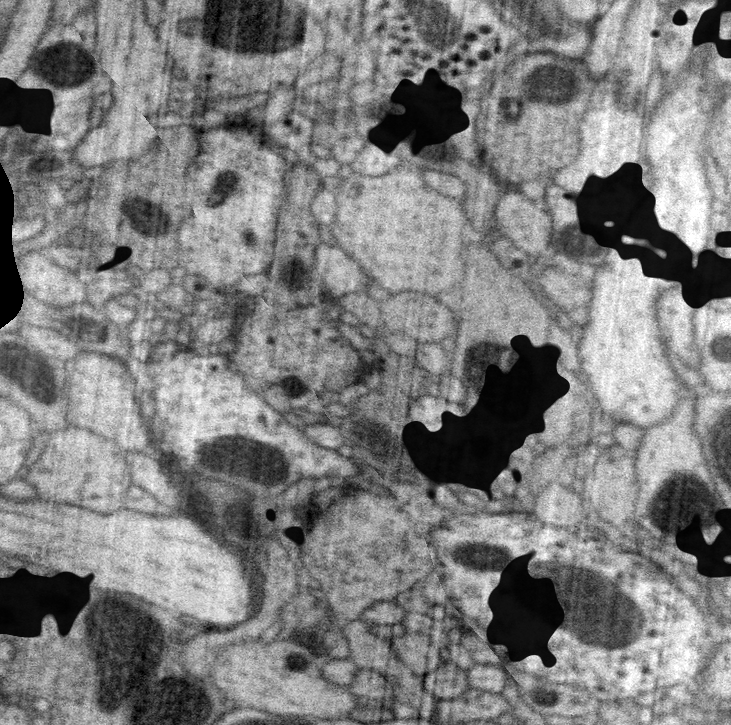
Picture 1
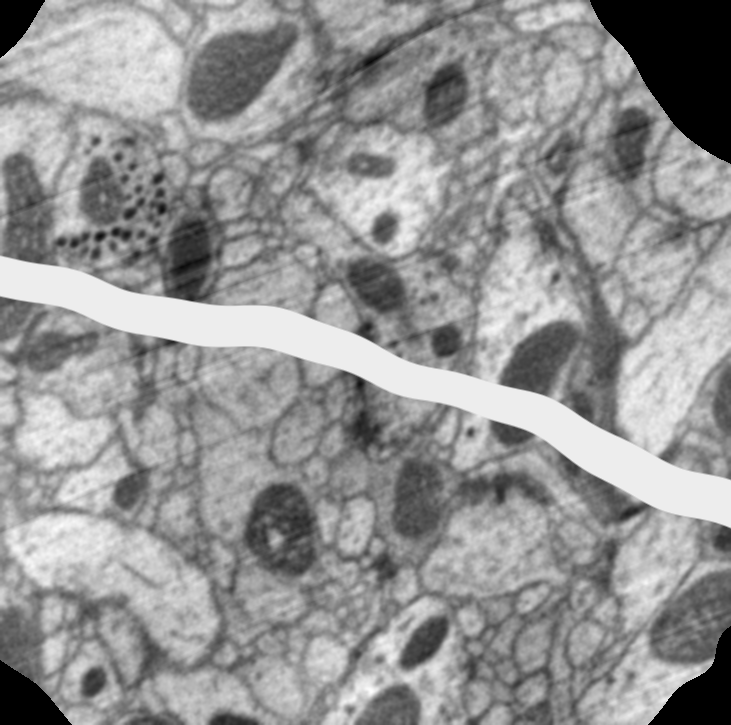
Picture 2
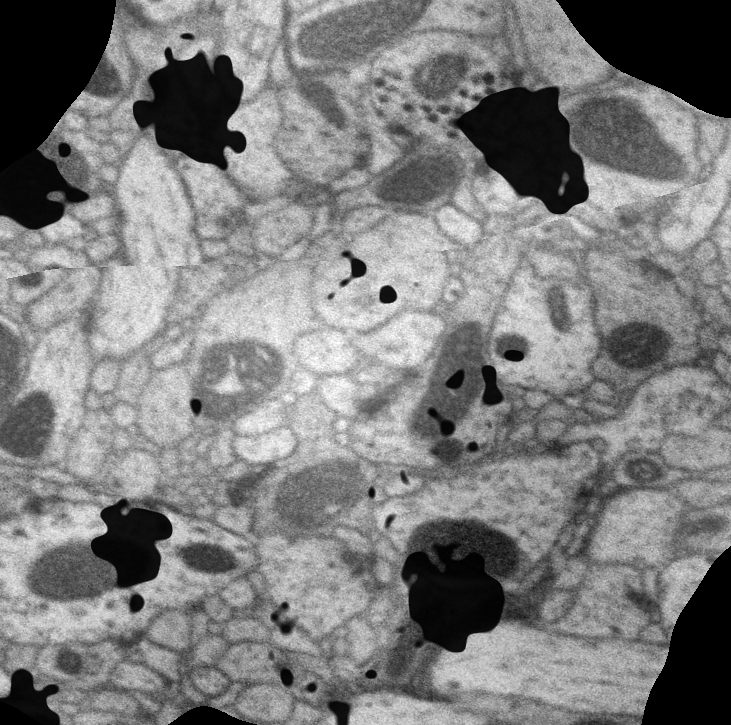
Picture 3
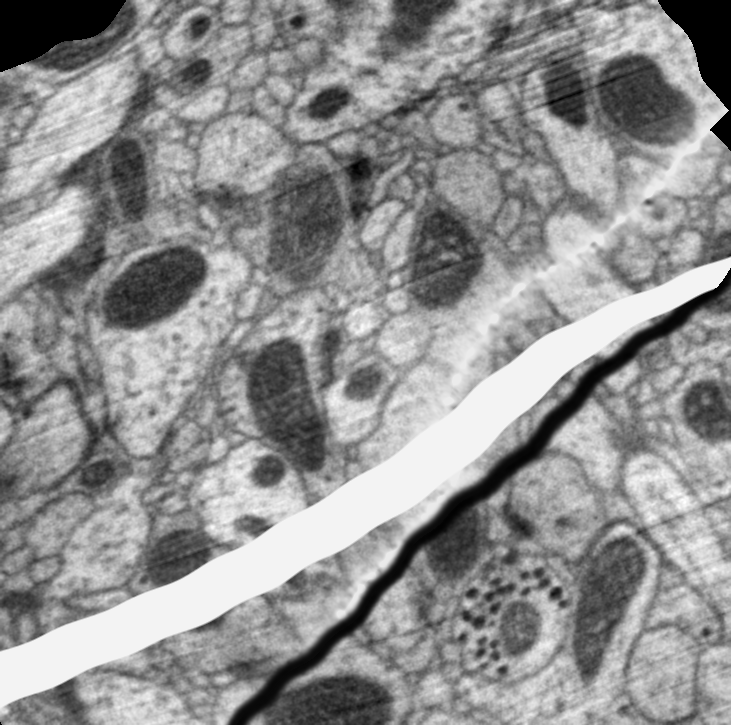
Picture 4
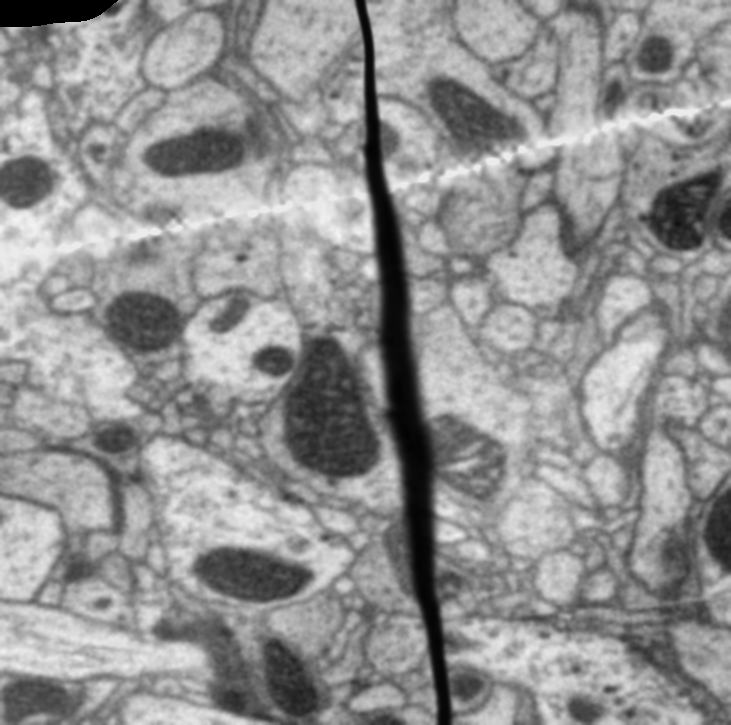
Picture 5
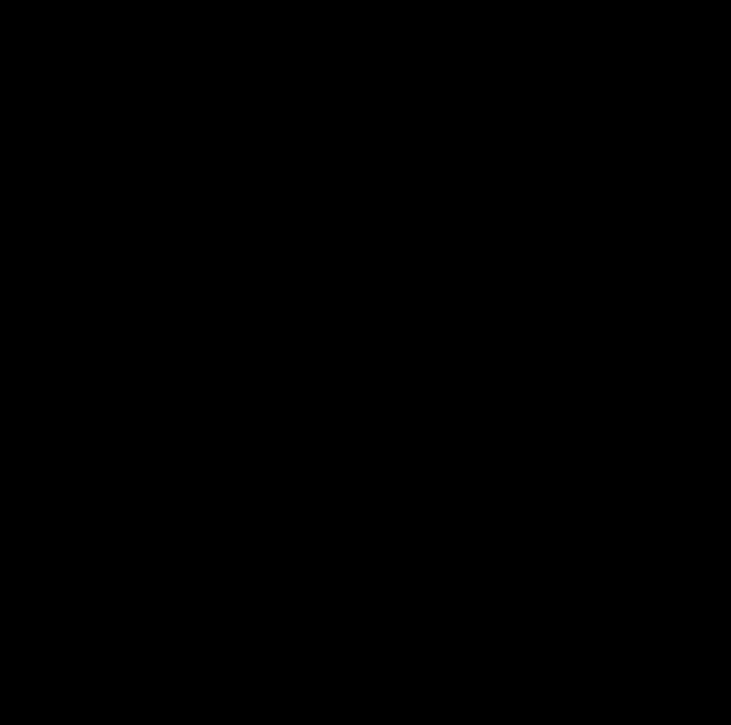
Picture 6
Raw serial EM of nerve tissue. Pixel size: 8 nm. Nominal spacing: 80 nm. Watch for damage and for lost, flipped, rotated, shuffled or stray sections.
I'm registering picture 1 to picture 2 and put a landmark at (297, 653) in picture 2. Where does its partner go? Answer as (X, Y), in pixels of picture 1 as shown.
(577, 477)

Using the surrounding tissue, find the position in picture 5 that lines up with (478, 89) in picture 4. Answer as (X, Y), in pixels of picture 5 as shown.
(591, 605)

